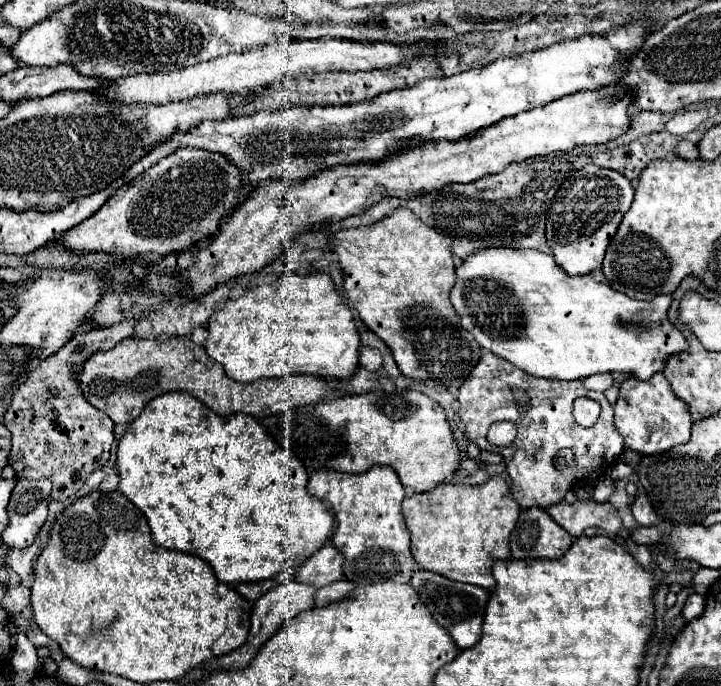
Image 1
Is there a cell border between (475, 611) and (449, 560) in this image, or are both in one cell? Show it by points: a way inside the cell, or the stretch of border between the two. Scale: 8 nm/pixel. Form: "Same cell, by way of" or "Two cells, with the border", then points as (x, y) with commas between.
Two cells, with the border (417, 569), (442, 575), (451, 581), (483, 587), (483, 589), (487, 589), (490, 592)

